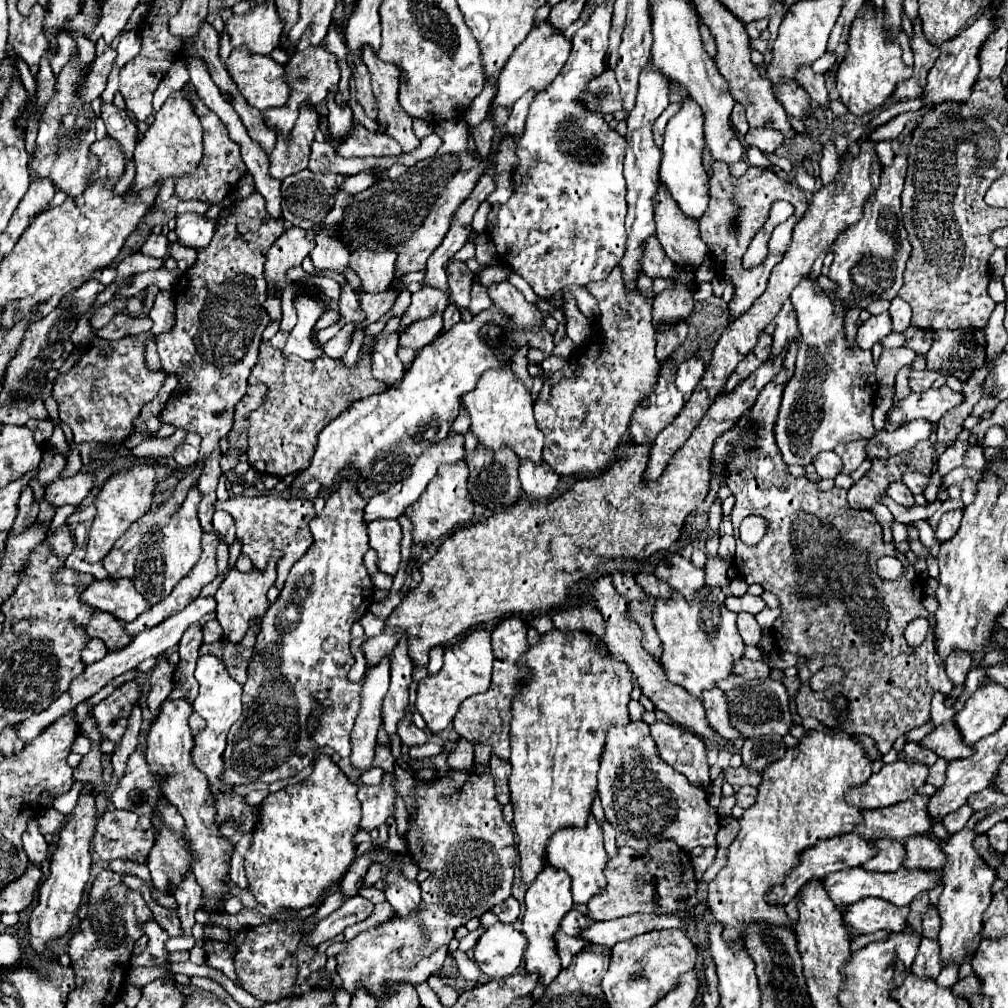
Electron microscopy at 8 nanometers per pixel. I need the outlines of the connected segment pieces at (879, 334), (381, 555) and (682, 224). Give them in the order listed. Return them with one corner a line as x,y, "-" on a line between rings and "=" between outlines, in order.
889,312
871,316
867,322
863,322
863,324
859,326
859,332
857,332
857,344
859,344
861,348
871,350
871,346
873,346
875,342
883,340
891,330
893,330
893,326
891,326
=
375,520
367,528
369,546
377,552
377,568
389,576
397,574
399,568
399,544
401,544
401,526
397,520
=
659,182
659,188
657,188
657,194
653,196
655,204
655,224
657,224
657,240
661,242
663,250
667,252
667,256
677,264
677,266
683,266
683,264
689,264
691,270
697,270
705,258
709,256
709,248
707,244
701,240
699,236
699,220
693,220
691,216
685,216
681,212
681,208
677,208
675,200
669,196
669,190

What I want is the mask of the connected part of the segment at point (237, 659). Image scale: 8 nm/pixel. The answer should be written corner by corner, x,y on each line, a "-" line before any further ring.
251,620
245,638
239,644
233,644
233,642
221,638
219,642
213,642
213,644
201,644
199,656
215,654
217,658
223,660
229,676
239,684
245,684
247,664
249,664
251,654
253,654
253,644
255,644
257,632
259,632
259,620

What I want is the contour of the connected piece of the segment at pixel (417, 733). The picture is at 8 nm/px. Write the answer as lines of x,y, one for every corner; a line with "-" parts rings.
407,714
405,718
399,720
399,724
397,724
397,736
399,736
401,742
407,744
407,746
413,746
413,744
425,744
425,742
427,742
425,732
419,730
419,728
411,722
409,714

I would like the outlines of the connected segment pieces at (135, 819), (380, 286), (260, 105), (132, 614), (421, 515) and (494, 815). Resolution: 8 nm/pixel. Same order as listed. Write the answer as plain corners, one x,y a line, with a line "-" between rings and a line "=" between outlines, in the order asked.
112,809
99,816
91,846
99,854
99,858
105,862
123,858
123,860
133,860
137,864
145,864
149,850
153,848
153,840
155,840
155,832
149,816
137,816
127,810
=
359,246
351,252
351,268
359,274
365,292
385,292
393,282
397,254
393,250
375,252
=
233,48
233,52
227,58
227,72
231,74
231,78
235,80
237,88
241,90
241,94
245,96
245,100
257,108
257,110
265,110
265,108
279,108
281,104
285,104
285,100
289,98
289,88
285,84
285,70
281,64
277,64
271,56
261,56
261,54
253,54
245,48
=
131,578
95,580
81,596
85,604
113,614
121,622
133,622
151,604
135,590
=
459,460
455,464
441,466
437,470
435,478
427,484
427,488
423,490
419,500
415,500
403,512
413,524
413,542
437,540
437,538
453,532
455,528
459,528
461,524
467,524
471,520
473,502
471,502
471,494
467,490
467,478
469,478
469,470
467,470
467,464
463,460
=
409,758
407,766
407,770
395,766
391,774
385,772
377,786
359,788
359,830
371,832
379,828
379,824
385,824
385,820
395,814
395,798
401,796
409,814
409,828
405,832
409,856
421,870
429,870
431,876
421,882
421,904
415,914
393,914
387,922
357,934
347,942
347,948
335,956
337,972
349,994
357,982
373,996
383,996
385,984
405,980
415,986
425,982
443,968
455,928
465,926
471,918
479,918
511,894
517,860
515,838
513,828
503,820
501,804
493,796
493,776
489,770
477,774
475,768
457,770
447,766
445,774
421,780
417,772
423,768
437,772
435,762
431,758

